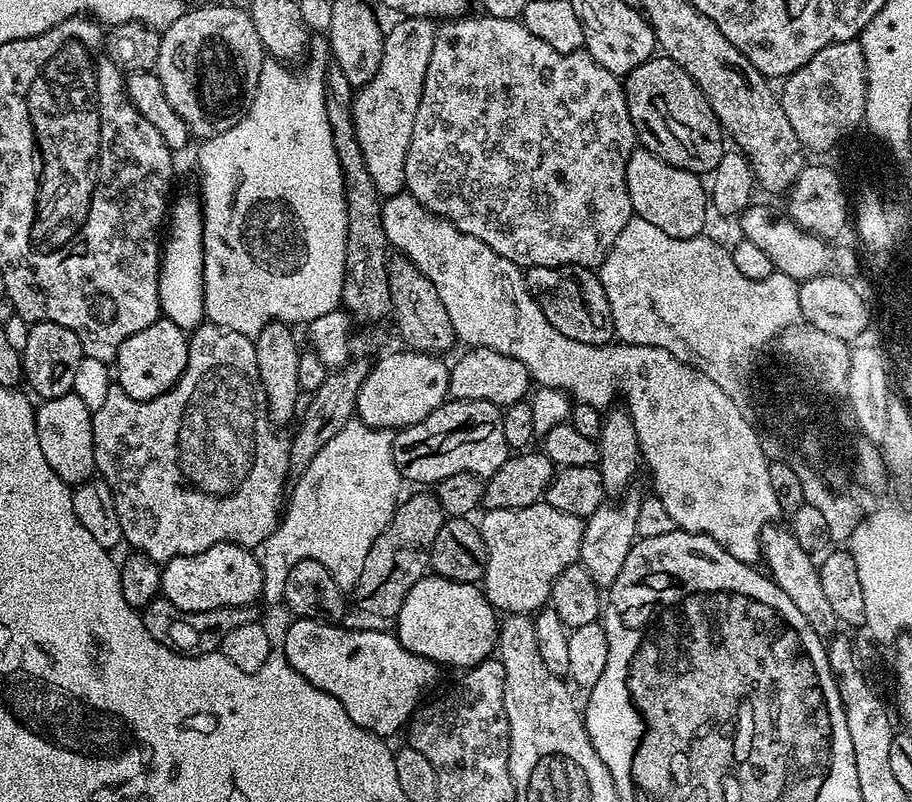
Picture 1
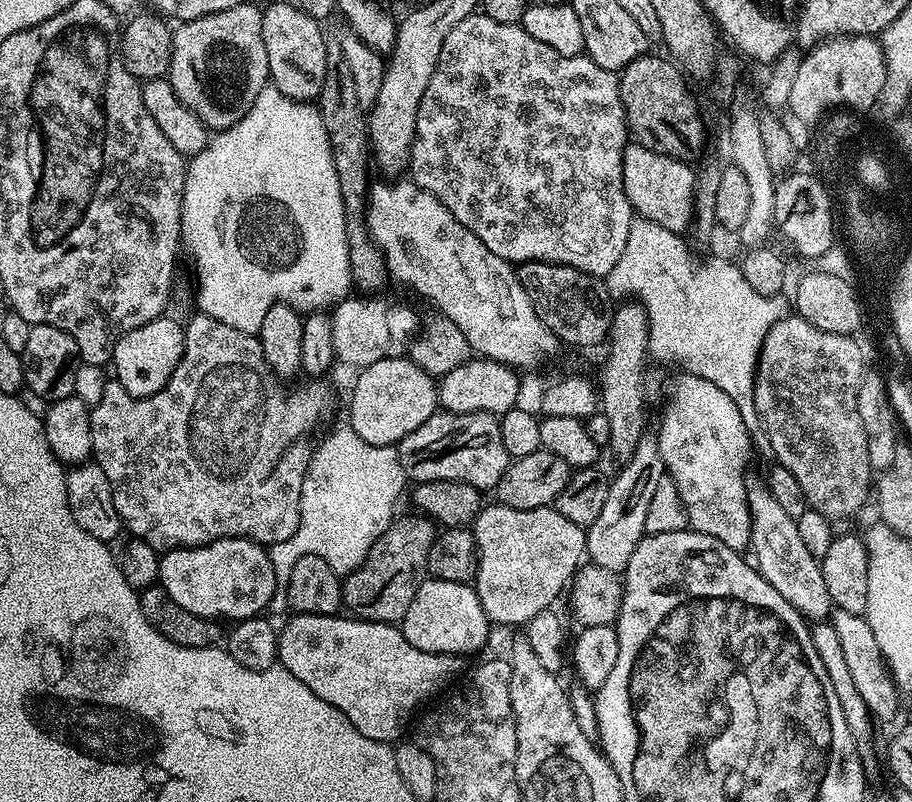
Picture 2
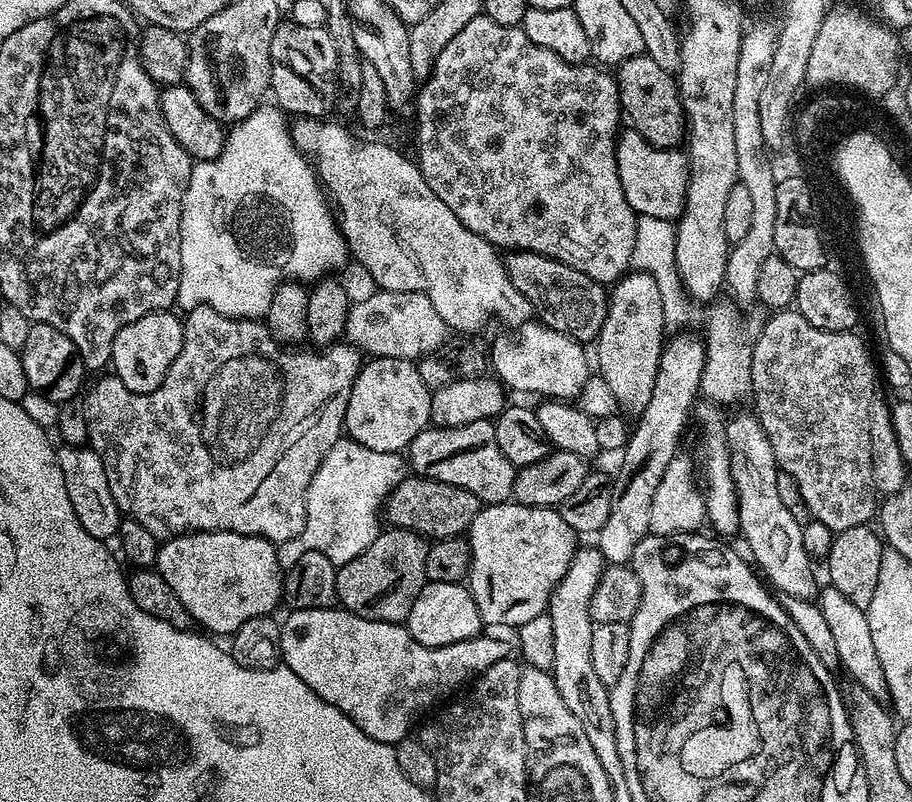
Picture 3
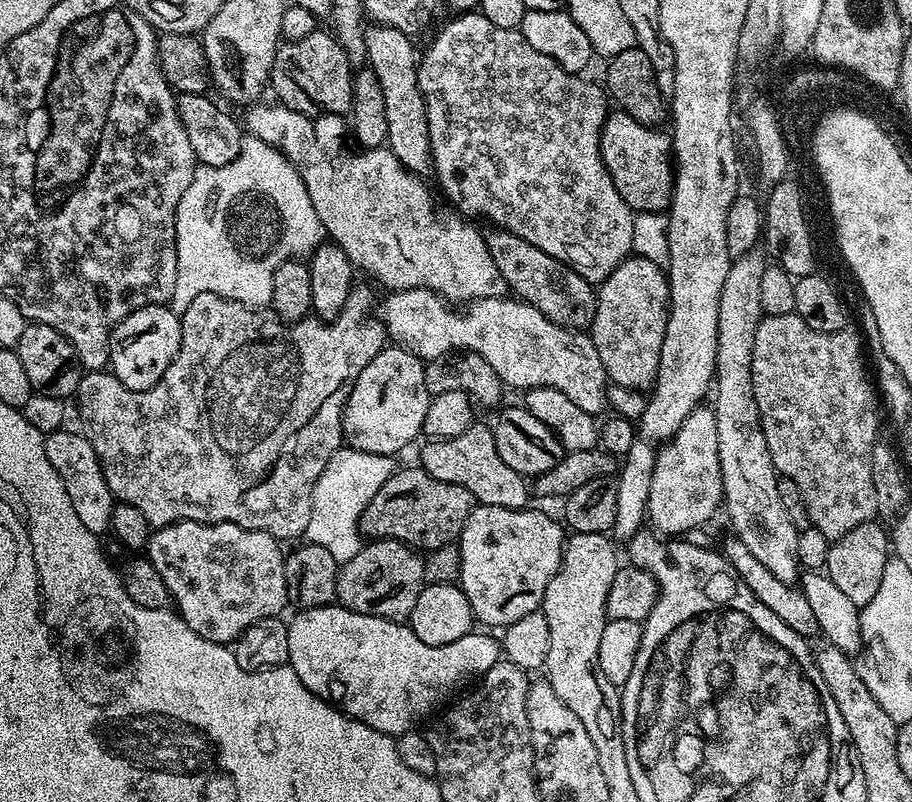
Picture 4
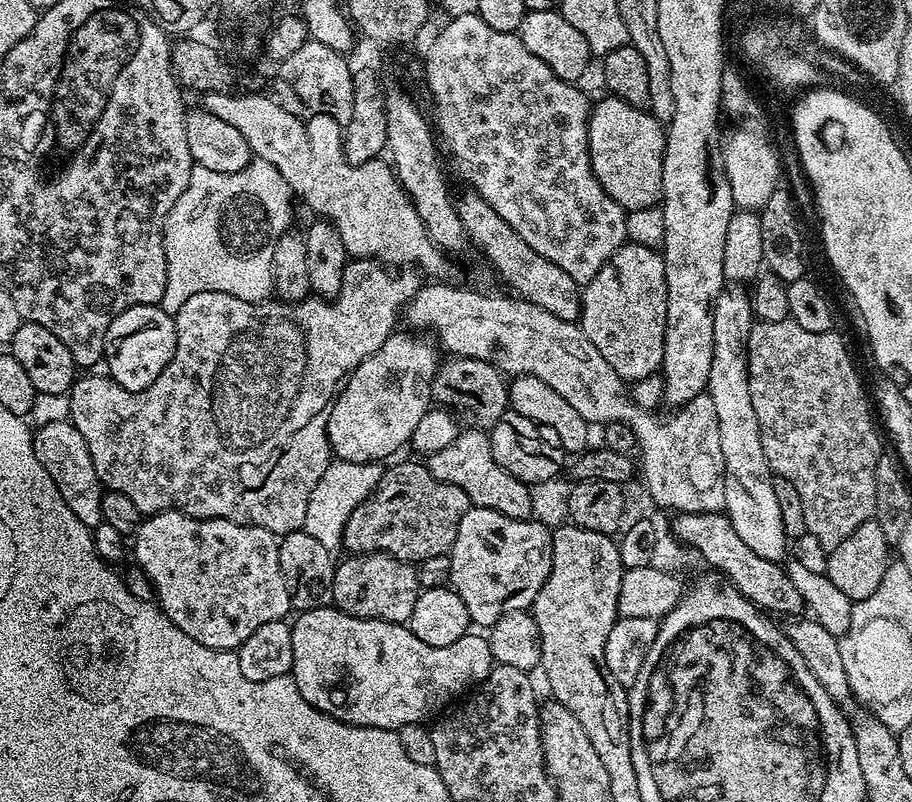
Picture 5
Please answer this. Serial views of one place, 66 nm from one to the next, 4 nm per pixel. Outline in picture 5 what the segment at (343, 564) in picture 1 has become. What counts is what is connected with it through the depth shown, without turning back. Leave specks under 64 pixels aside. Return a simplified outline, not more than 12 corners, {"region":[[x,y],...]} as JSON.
{"region":[[333,459],[302,531],[333,550],[384,468]]}

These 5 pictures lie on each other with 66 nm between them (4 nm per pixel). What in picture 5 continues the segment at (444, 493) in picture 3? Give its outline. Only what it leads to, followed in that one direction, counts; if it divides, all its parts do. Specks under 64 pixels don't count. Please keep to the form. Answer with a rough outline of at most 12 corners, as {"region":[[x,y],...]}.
{"region":[[423,463],[388,466],[343,547],[446,556],[469,507]]}

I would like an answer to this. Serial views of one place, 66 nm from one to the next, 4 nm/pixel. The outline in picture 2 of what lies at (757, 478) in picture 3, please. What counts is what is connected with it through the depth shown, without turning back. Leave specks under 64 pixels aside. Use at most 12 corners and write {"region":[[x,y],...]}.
{"region":[[748,489],[755,567],[809,622],[834,605],[790,518]]}

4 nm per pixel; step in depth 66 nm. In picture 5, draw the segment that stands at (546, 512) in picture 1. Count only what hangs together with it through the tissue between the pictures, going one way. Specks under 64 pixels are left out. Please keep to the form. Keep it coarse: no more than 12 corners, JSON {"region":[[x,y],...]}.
{"region":[[469,507],[450,587],[473,625],[527,612],[552,532]]}

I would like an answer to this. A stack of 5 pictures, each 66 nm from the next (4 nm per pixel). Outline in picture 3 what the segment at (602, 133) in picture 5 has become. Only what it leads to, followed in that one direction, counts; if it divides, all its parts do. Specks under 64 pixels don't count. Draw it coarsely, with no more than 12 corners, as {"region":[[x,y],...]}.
{"region":[[642,134],[616,137],[622,194],[637,216],[679,220],[688,157]]}

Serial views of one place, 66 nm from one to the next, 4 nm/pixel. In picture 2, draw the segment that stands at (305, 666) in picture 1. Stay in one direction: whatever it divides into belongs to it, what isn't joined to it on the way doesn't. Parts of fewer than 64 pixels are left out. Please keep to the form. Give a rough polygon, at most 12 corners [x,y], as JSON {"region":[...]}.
{"region":[[296,614],[279,663],[399,741],[464,664],[394,624]]}

